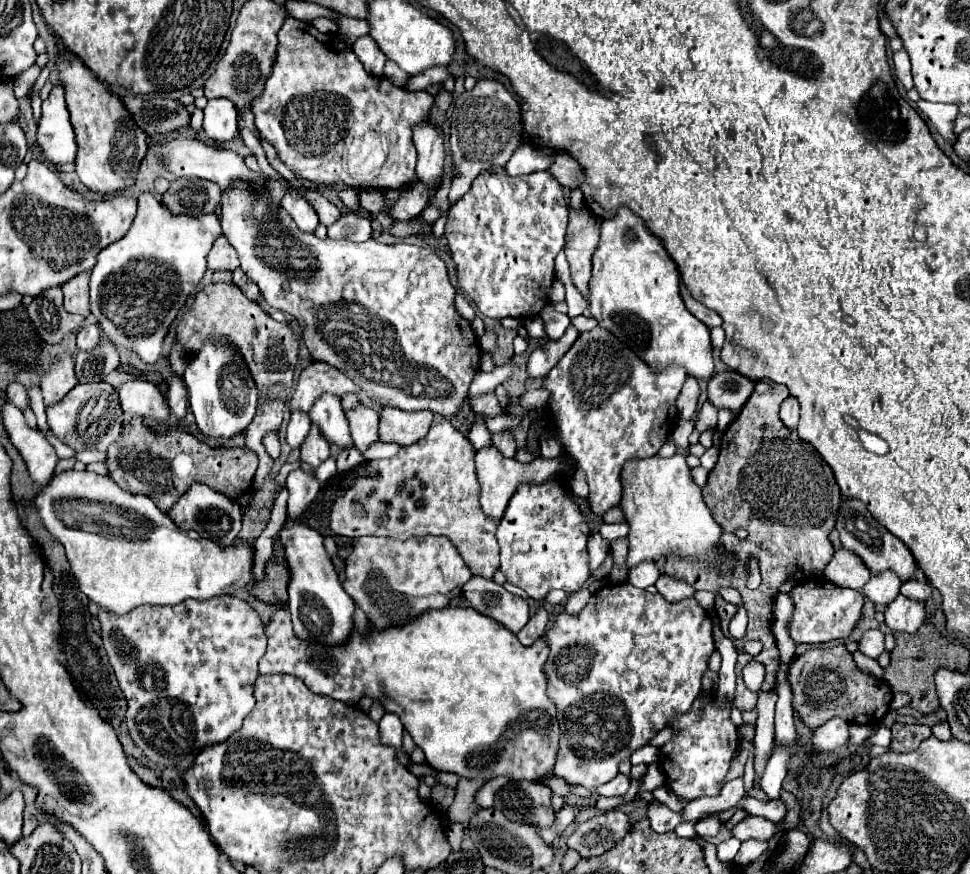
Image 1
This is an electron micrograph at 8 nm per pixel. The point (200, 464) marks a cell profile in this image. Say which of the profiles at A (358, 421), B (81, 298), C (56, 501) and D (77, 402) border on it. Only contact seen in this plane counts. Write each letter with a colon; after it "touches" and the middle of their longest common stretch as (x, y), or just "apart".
A: apart
B: apart
C: touches (136, 493)
D: touches (118, 436)

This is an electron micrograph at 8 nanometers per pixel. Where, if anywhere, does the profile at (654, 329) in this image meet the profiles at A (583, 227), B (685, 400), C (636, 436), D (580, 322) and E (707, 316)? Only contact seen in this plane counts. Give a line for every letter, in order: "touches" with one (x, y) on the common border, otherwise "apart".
A: touches (591, 258)
B: touches (693, 376)
C: touches (639, 355)
D: touches (594, 319)
E: touches (690, 310)

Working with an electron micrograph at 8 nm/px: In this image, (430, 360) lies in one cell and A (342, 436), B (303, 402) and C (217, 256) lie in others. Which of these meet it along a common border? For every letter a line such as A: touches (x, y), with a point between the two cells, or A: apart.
A: apart
B: touches (340, 371)
C: touches (232, 247)

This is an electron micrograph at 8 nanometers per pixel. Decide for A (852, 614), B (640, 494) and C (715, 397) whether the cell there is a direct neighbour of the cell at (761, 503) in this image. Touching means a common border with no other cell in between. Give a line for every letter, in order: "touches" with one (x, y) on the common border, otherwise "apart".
A: touches (814, 575)
B: touches (717, 545)
C: touches (747, 399)

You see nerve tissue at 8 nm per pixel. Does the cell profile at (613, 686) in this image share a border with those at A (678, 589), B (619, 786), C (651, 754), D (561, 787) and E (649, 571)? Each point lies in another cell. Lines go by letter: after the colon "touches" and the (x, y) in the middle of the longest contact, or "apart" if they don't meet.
A: touches (672, 601)
B: touches (607, 781)
C: touches (636, 750)
D: touches (562, 779)
E: touches (635, 585)

